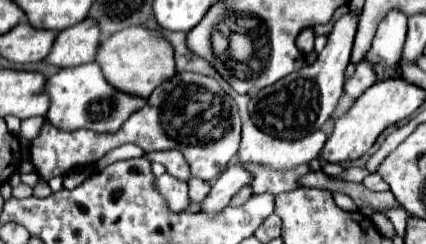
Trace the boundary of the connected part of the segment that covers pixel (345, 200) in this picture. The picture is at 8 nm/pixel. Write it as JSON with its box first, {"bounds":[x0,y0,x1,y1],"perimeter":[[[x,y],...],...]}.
{"bounds":[332,192,358,212],"perimeter":[[[333,192],[332,195],[336,205],[339,206],[339,208],[349,212],[358,210],[358,206],[348,195],[340,192]]]}

